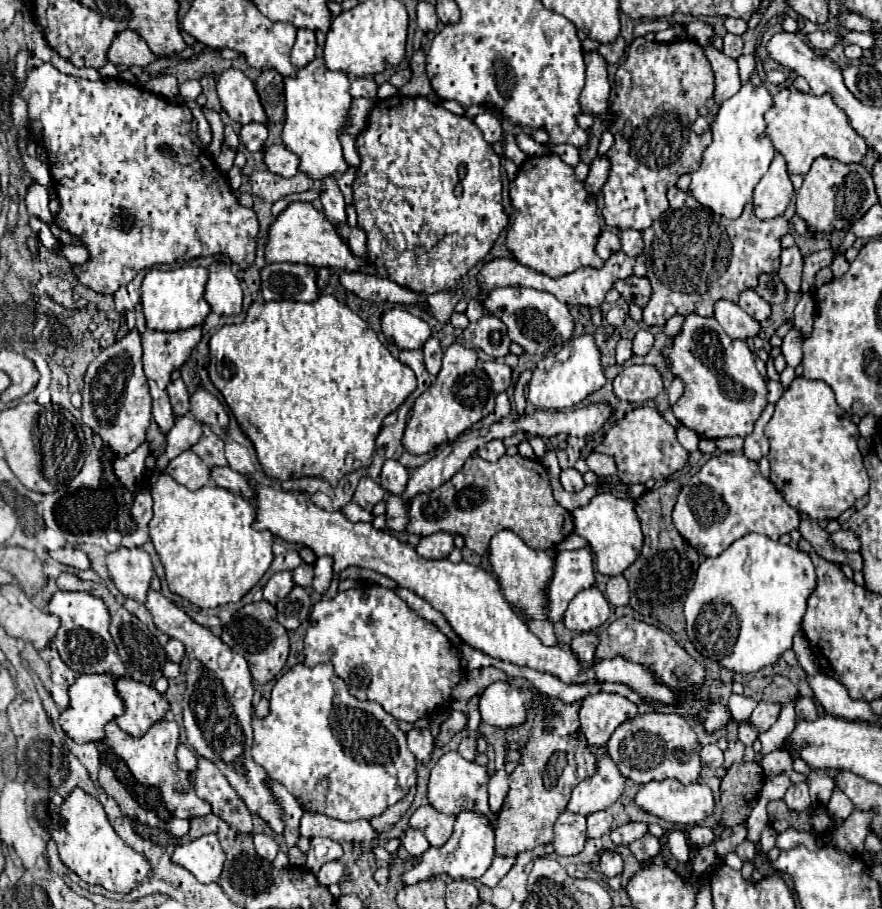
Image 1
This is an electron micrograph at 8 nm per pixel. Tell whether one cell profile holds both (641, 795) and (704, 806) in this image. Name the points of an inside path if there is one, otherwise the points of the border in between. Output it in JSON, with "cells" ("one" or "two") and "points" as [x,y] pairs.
{"cells":"one","points":[[673,800]]}

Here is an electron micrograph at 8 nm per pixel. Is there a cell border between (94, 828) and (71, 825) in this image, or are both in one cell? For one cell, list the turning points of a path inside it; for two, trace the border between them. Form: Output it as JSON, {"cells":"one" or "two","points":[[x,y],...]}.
{"cells":"one","points":[[82,830]]}

